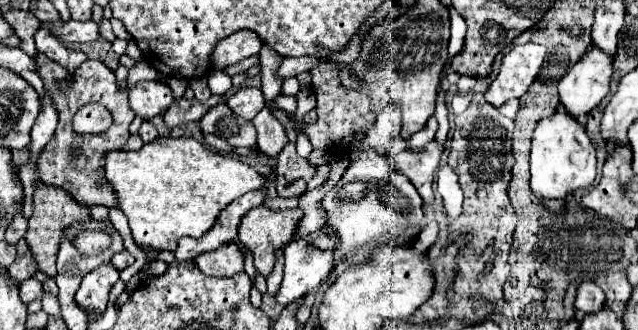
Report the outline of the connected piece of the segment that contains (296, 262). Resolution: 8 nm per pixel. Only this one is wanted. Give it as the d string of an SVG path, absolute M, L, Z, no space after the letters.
M317 235L293 239L283 249L285 251L285 275L275 295L275 301L283 307L313 293L333 269L333 263L335 263L333 253L313 247L311 241L315 237Z

